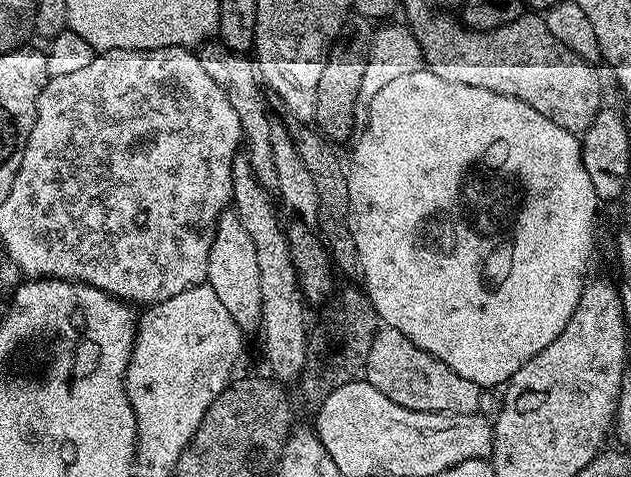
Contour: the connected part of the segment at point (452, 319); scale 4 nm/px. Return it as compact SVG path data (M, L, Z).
M427 69L406 73L392 81L390 85L384 85L376 95L371 96L369 103L372 104L368 107L368 120L364 123L364 132L361 133L360 140L357 141L356 148L352 151L352 160L347 160L346 163L348 172L346 210L348 223L352 227L354 245L358 249L358 257L360 258L358 271L361 276L364 274L362 287L373 303L379 322L383 326L398 329L398 333L410 337L410 341L414 341L414 345L418 345L418 349L422 349L438 361L450 365L450 369L454 369L454 373L458 373L458 377L466 377L466 381L474 381L482 389L496 386L499 388L501 385L507 384L508 380L514 377L514 373L518 373L518 369L522 369L522 365L526 365L526 361L530 361L530 357L534 357L534 353L542 353L542 349L546 349L546 345L550 345L556 340L558 333L562 333L562 329L566 329L566 321L570 321L570 317L580 300L580 295L584 292L584 284L589 278L588 262L592 259L592 246L596 243L596 206L598 206L598 200L594 193L594 185L590 185L590 173L586 173L586 165L578 153L577 140L575 143L575 136L571 132L561 131L558 125L554 125L554 121L542 117L542 113L538 113L538 109L530 109L530 105L526 105L526 101L518 101L514 97L502 97L498 93L490 93L490 89L474 89L474 85L458 85L454 81L442 81L442 77L438 77L434 72Z

